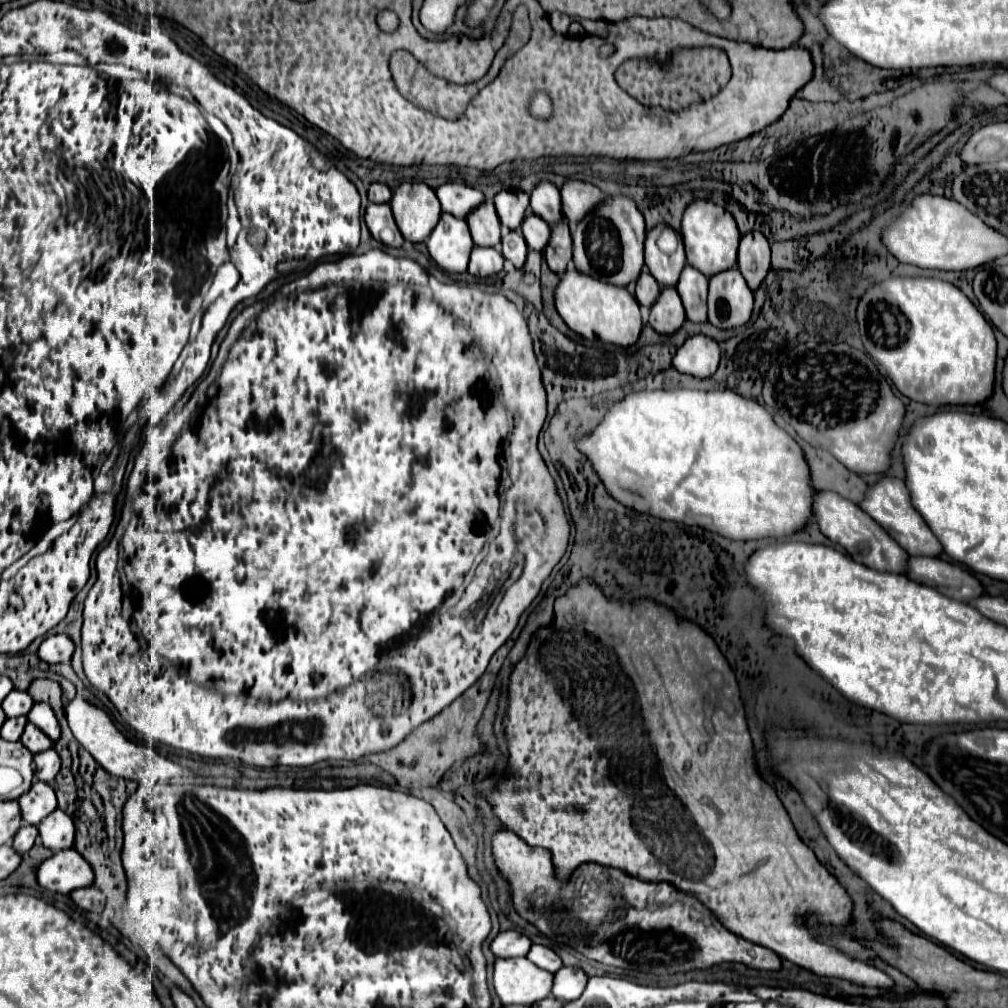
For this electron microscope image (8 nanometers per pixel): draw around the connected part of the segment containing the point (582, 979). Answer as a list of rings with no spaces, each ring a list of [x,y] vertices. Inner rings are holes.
[[[562,967],[554,973],[554,985],[552,985],[552,997],[560,1001],[576,1001],[584,987],[586,987],[586,973],[578,967]]]

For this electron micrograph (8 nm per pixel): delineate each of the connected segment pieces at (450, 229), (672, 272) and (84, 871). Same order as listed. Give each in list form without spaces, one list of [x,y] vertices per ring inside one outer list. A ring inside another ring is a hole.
[[[442,213],[428,243],[430,257],[450,273],[464,273],[468,269],[468,257],[474,247],[466,219]]]
[[[654,227],[646,233],[646,243],[644,243],[644,257],[650,273],[660,285],[676,285],[680,271],[686,265],[686,255],[684,255],[684,245],[678,241],[678,249],[672,255],[662,253],[656,247],[656,237],[660,233],[660,227]]]
[[[64,849],[40,863],[36,879],[42,889],[68,895],[74,889],[92,885],[94,873],[78,851]]]

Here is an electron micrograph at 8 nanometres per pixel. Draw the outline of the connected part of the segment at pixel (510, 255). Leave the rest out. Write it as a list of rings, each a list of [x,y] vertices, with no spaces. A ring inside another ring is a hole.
[[[518,229],[516,231],[504,231],[504,235],[502,235],[502,253],[514,267],[524,265],[528,247],[526,247],[526,241],[524,241],[524,237]]]

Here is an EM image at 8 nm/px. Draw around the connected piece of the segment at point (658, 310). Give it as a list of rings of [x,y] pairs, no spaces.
[[[662,287],[656,303],[650,309],[650,325],[658,331],[658,333],[674,333],[680,329],[680,325],[684,323],[686,315],[684,315],[684,307],[680,301],[680,295],[674,287]]]

